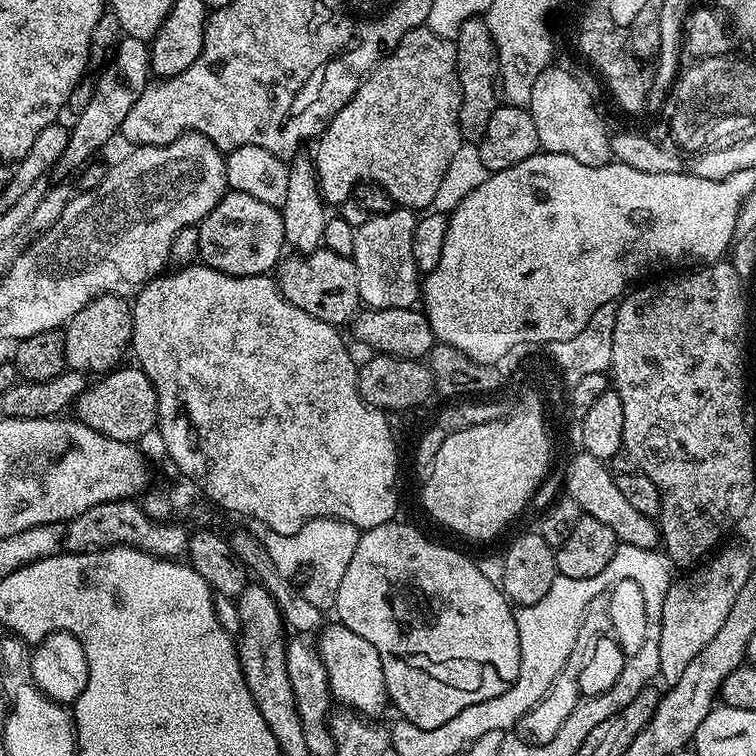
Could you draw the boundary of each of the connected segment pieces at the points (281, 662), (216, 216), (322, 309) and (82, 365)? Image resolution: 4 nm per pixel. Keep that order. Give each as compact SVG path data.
M259 582L248 583L234 601L241 620L238 639L235 641L236 656L240 659L240 669L246 686L262 718L266 718L266 726L270 726L281 753L307 753L306 738L302 738L302 718L299 717L294 686L290 684L287 670L289 641L284 638L286 621L280 615L279 606Z
M225 191L223 198L216 203L214 210L210 210L210 214L206 214L198 227L199 259L207 267L227 276L263 276L271 273L285 255L283 211L262 198L252 198L250 194Z
M325 246L317 248L314 252L290 256L278 268L280 293L294 306L298 306L298 310L306 310L306 314L322 322L333 326L341 326L340 324L344 323L347 325L362 304L354 261L347 256L332 252Z
M99 296L74 314L63 329L67 367L85 374L107 374L121 363L132 342L132 306L123 296Z

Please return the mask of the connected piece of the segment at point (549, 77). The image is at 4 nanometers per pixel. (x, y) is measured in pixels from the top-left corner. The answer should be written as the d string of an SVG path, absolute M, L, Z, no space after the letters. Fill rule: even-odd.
M558 64L551 65L538 74L537 78L534 80L533 89L530 92L530 102L527 105L531 116L534 118L534 126L537 127L538 138L541 147L548 152L566 154L568 157L577 159L584 166L602 166L609 163L612 158L612 147L611 147L611 135L607 132L606 126L594 106L594 98L592 96L591 90L584 86L570 71L558 67Z

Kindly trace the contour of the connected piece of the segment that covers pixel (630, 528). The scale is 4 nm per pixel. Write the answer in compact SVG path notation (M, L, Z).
M580 450L568 464L568 488L567 495L578 502L581 513L585 516L598 518L605 526L614 530L617 541L621 545L629 544L639 548L656 548L661 543L662 535L657 521L651 516L642 514L626 502L622 490L618 490L616 476L609 469L609 465L602 460L596 460L594 454Z

